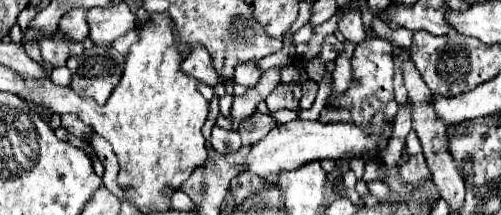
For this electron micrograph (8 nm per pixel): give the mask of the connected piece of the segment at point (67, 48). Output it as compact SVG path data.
M41 40L39 48L41 48L43 62L47 62L51 66L63 66L69 56L83 52L83 44L63 42L63 40Z

